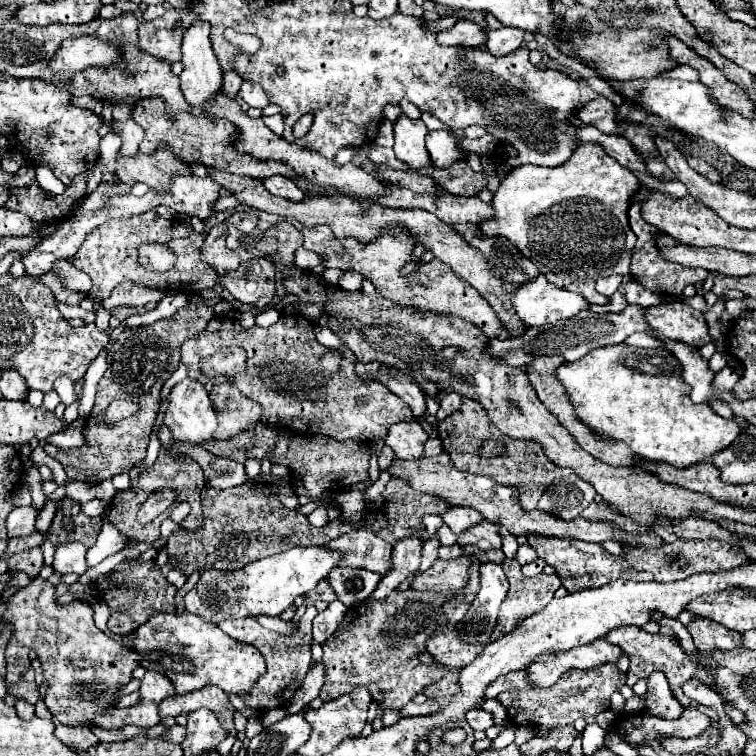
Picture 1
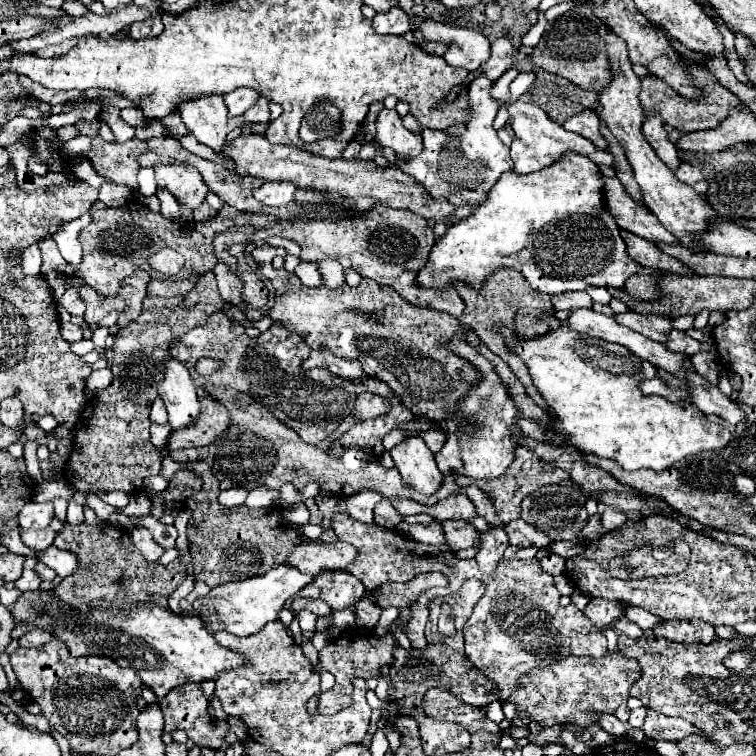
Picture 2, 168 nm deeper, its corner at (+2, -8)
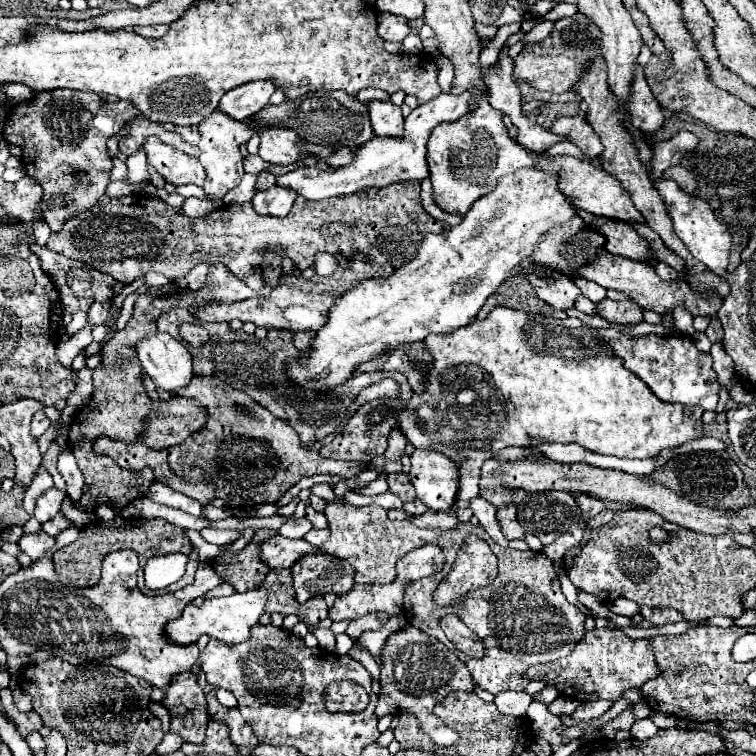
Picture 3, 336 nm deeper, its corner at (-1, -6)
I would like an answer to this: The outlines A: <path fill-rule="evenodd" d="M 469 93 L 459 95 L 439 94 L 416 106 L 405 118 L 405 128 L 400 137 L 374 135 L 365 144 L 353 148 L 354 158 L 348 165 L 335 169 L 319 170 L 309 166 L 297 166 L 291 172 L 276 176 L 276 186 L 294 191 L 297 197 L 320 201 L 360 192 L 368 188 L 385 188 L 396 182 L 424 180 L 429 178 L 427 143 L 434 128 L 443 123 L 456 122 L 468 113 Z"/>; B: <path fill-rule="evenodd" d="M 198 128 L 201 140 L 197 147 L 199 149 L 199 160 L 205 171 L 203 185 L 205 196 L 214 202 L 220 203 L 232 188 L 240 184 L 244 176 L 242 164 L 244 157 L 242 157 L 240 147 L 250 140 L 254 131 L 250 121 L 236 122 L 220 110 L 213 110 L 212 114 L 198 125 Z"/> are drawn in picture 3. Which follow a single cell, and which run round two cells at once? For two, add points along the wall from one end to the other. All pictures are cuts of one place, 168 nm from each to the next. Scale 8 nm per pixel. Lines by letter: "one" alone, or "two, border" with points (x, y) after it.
A: one
B: one

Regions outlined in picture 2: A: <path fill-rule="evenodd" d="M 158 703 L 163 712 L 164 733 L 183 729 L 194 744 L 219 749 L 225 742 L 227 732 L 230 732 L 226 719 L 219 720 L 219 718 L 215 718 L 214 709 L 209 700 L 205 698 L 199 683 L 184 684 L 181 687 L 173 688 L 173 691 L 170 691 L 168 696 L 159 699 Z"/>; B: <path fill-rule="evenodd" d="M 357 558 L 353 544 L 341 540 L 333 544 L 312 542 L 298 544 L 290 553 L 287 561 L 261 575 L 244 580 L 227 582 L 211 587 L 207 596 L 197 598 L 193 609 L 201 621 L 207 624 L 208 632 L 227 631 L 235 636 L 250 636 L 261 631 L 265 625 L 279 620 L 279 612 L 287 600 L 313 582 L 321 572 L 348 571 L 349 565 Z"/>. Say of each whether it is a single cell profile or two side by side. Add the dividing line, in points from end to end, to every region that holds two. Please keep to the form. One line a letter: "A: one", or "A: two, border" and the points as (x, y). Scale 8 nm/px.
A: one
B: two, border (286, 562), (301, 571), (308, 572), (313, 577)

